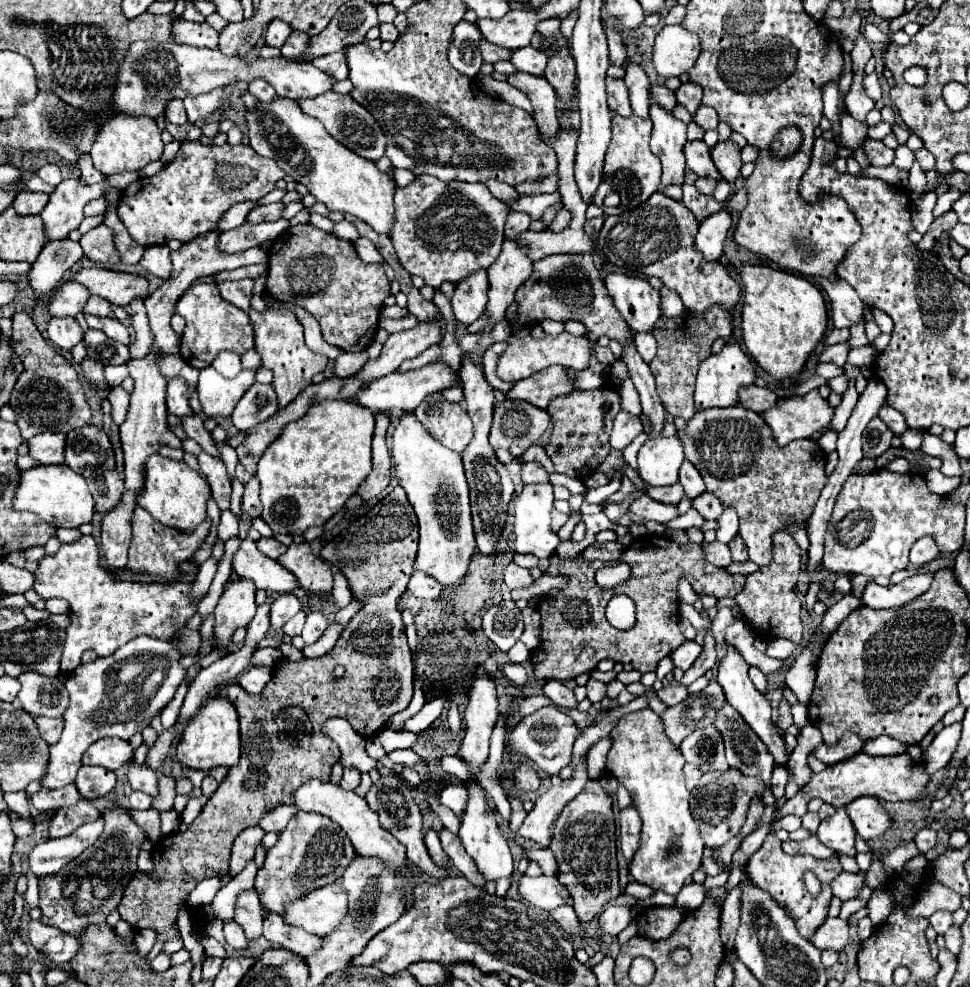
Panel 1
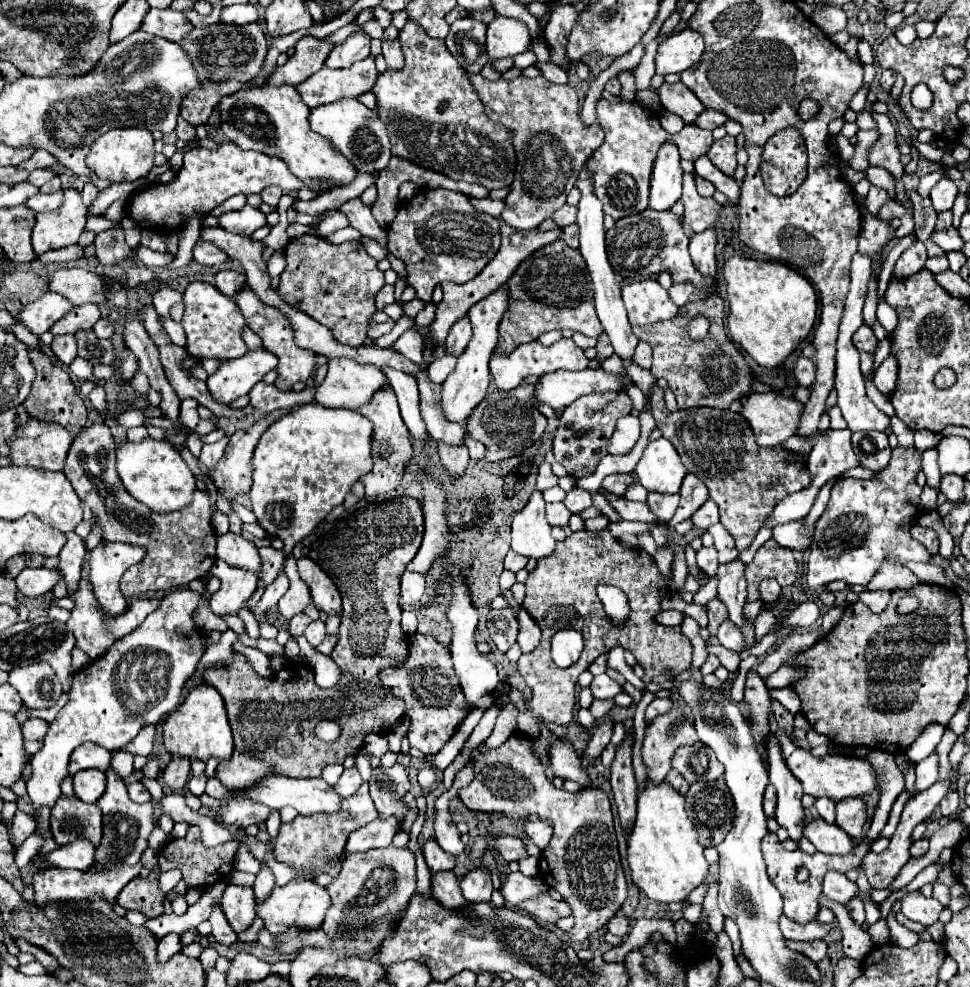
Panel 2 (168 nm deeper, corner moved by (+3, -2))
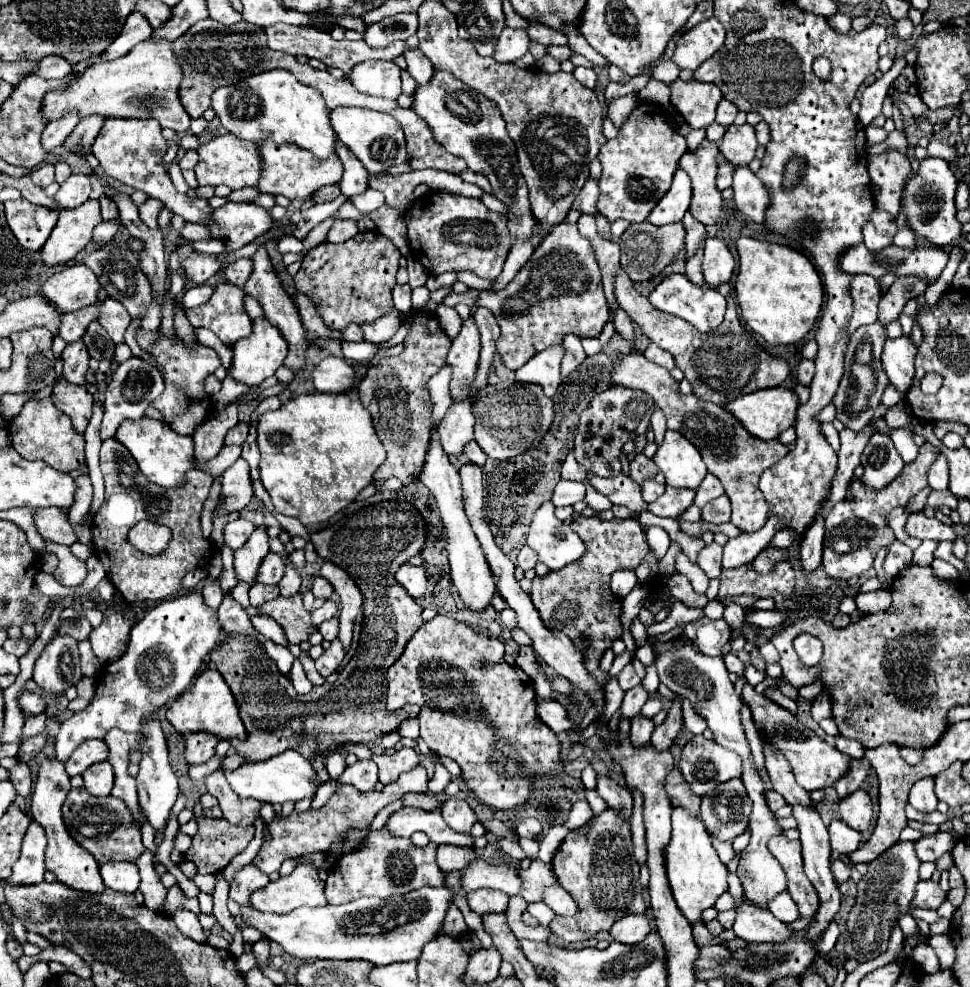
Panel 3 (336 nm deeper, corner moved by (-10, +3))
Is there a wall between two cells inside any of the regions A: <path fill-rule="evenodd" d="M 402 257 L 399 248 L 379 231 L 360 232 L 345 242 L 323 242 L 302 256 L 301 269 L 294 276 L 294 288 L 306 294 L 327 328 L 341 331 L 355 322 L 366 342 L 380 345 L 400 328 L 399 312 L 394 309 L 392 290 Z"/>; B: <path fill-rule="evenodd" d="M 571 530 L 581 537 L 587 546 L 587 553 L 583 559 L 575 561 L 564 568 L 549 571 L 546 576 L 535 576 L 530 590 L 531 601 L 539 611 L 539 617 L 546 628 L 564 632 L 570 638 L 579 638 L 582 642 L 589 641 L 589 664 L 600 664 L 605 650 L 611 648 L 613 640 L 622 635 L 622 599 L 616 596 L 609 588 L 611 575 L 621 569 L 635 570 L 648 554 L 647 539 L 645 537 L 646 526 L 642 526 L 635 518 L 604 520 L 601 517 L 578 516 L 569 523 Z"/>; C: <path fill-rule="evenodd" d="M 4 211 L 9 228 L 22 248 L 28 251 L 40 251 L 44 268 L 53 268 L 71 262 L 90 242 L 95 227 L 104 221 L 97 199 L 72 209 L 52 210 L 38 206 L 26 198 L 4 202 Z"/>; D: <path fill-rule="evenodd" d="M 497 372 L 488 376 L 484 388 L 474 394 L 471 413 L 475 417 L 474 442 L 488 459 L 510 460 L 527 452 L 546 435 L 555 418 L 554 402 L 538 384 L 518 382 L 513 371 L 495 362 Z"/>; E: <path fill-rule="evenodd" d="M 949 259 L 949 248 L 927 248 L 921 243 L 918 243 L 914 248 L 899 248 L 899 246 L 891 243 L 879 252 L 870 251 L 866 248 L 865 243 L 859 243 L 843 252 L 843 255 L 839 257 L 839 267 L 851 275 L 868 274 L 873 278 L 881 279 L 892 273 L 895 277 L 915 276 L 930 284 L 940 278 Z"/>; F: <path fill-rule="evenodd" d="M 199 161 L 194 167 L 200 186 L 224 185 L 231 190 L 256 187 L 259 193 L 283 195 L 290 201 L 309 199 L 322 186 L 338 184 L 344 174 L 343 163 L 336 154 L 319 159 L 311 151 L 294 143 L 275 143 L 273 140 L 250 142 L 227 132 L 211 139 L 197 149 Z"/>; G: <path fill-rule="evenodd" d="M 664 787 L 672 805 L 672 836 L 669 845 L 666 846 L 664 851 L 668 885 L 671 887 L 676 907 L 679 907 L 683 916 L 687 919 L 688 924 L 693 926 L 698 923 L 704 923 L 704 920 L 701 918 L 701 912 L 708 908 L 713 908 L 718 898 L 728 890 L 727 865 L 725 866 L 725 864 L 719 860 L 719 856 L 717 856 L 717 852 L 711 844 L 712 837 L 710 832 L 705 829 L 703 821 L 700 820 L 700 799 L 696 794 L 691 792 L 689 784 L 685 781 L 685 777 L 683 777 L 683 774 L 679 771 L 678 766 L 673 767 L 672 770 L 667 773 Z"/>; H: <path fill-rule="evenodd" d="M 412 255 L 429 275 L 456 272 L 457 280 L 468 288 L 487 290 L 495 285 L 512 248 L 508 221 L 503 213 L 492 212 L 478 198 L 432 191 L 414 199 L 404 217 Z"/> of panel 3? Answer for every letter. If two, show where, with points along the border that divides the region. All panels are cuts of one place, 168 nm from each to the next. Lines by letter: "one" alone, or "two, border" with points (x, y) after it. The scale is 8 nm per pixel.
A: two, border (393, 310), (371, 321), (364, 321), (358, 324)
B: one
C: two, border (58, 211), (56, 223), (39, 250)
D: one
E: one
F: two, border (254, 143), (261, 162), (256, 186)
G: two, border (672, 807), (684, 807), (699, 819)
H: two, border (457, 273), (467, 270), (480, 277), (494, 280)

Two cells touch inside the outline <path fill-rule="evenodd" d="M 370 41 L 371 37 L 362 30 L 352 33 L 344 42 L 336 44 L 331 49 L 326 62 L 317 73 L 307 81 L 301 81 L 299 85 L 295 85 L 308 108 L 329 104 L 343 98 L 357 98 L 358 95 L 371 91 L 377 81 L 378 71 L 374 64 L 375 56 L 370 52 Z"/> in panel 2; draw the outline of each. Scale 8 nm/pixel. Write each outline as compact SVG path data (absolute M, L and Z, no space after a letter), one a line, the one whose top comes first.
M357 31L344 42L336 44L323 66L330 69L345 69L369 57L371 37L367 33Z
M370 54L363 61L345 69L323 66L307 81L295 85L295 88L308 108L343 98L357 98L358 95L371 91L377 81L378 71L374 61L375 56Z

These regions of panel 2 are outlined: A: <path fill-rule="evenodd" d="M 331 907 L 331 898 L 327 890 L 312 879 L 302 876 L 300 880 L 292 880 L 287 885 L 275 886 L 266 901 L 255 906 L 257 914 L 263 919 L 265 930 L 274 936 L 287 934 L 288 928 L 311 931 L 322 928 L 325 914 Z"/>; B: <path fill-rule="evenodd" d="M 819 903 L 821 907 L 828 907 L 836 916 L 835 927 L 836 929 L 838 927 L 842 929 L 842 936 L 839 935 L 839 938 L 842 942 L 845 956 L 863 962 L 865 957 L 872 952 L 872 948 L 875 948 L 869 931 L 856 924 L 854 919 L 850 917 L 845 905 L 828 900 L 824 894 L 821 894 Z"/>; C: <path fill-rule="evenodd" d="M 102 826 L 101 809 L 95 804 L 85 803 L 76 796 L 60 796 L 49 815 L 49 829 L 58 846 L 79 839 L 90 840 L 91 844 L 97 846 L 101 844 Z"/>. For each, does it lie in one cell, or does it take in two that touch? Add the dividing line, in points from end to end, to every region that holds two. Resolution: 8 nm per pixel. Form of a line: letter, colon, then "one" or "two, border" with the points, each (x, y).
A: one
B: one
C: one

